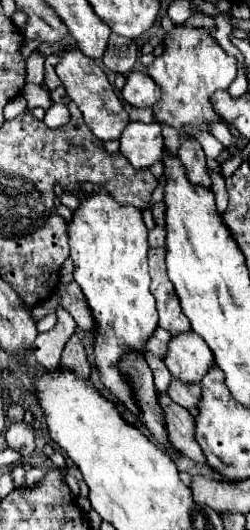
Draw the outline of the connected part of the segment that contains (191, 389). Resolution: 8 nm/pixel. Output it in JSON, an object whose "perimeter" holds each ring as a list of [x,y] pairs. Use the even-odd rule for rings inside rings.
{"perimeter":[[[172,378],[170,386],[168,386],[168,396],[184,406],[184,408],[196,408],[198,402],[200,402],[200,384],[184,384],[184,382],[178,382],[176,378]]]}

